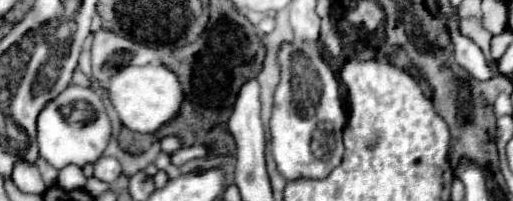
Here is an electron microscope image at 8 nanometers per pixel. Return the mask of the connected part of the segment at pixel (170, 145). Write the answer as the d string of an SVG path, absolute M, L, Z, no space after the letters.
M168 135L168 137L160 139L160 147L162 147L162 151L164 151L164 153L172 155L174 151L178 151L178 149L182 147L182 143L180 143L180 139L178 139L176 135Z

